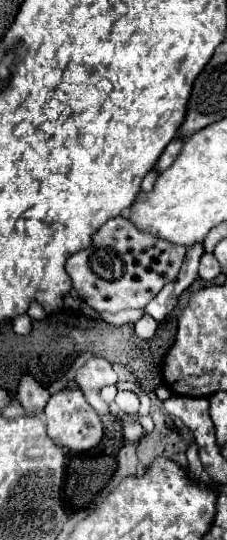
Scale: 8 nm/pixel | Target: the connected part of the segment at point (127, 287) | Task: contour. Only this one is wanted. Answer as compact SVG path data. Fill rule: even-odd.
M120 215L102 225L88 249L68 259L66 271L82 301L98 311L118 313L122 309L146 307L166 283L178 277L186 251L184 245L174 245L162 237L140 231L130 219Z

